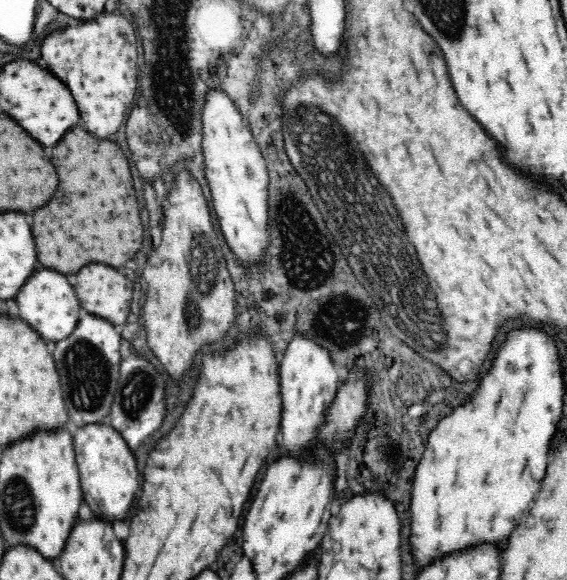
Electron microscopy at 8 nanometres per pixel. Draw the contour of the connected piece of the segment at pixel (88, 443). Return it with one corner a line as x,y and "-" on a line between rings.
105,422
85,425
75,431
73,447
84,500
90,509
107,521
125,519
139,491
139,473
133,450
127,446
121,433

